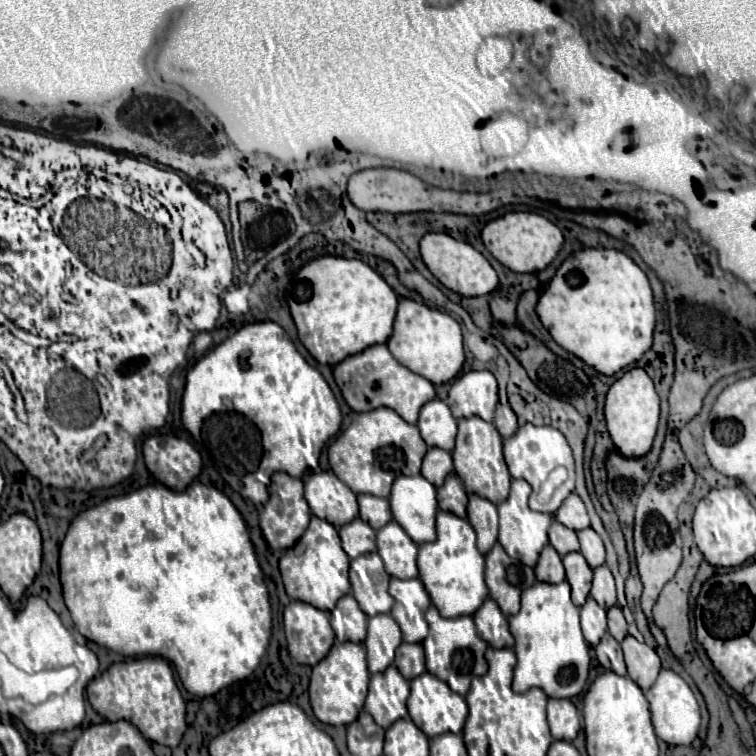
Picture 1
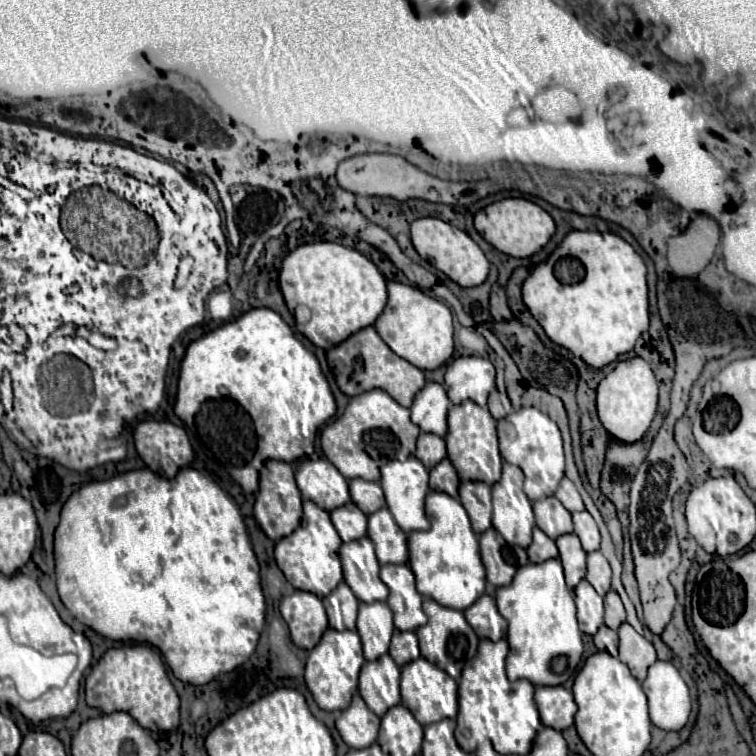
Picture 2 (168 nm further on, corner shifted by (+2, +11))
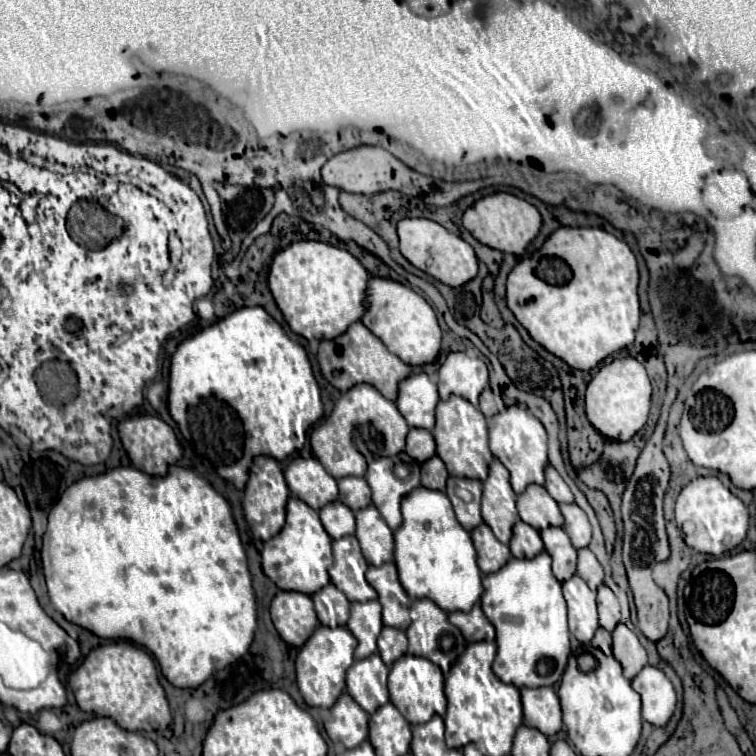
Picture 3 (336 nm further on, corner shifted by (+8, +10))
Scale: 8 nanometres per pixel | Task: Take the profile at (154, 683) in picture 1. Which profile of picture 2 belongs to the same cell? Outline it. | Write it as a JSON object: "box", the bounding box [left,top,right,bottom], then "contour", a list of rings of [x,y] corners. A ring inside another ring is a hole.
{"box":[86,645,178,733],"contour":[[[124,645],[108,649],[86,677],[86,703],[104,713],[126,711],[144,729],[154,733],[178,727],[178,693],[166,675],[160,653],[150,645]]]}

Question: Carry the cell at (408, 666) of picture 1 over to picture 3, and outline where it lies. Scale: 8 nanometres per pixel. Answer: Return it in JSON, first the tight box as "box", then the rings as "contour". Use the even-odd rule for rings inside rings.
{"box":[378,628,408,666],"contour":[[[382,628],[382,634],[378,638],[378,654],[382,656],[386,666],[392,666],[398,658],[402,658],[408,650],[408,638],[406,632],[396,628]]]}

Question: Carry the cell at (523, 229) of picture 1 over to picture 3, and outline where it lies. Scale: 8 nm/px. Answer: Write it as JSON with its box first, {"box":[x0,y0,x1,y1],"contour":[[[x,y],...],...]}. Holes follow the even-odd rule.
{"box":[462,192,542,256],"contour":[[[498,192],[478,200],[472,208],[468,208],[464,212],[462,224],[484,246],[490,246],[494,250],[508,252],[514,256],[522,256],[528,244],[538,236],[542,228],[542,218],[540,218],[540,212],[530,202],[506,192]]]}

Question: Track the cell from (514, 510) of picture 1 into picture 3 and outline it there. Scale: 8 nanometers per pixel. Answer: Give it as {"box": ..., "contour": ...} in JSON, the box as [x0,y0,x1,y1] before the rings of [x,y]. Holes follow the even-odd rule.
{"box":[482,458,518,544],"contour":[[[496,458],[492,460],[490,474],[484,480],[482,518],[502,544],[512,540],[512,528],[518,520],[516,494],[510,486],[510,474],[506,466]]]}

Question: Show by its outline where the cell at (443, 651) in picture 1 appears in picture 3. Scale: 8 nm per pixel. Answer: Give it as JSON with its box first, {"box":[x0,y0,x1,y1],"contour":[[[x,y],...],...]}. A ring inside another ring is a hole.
{"box":[406,600,466,674],"contour":[[[414,600],[410,614],[412,614],[412,626],[406,630],[408,654],[424,656],[430,662],[438,664],[444,674],[448,674],[448,670],[458,662],[458,658],[466,648],[466,640],[462,632],[454,624],[450,624],[448,614],[440,610],[440,606],[436,606],[432,600]]]}

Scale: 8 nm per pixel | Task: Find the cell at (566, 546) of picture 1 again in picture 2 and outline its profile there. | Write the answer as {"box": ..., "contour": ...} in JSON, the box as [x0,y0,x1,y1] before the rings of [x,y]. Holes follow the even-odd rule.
{"box":[532,497,572,539],"contour":[[[542,497],[542,501],[534,501],[532,503],[534,509],[534,517],[536,517],[536,525],[550,537],[556,539],[564,533],[572,533],[572,515],[564,509],[564,505],[556,499],[556,497]]]}

